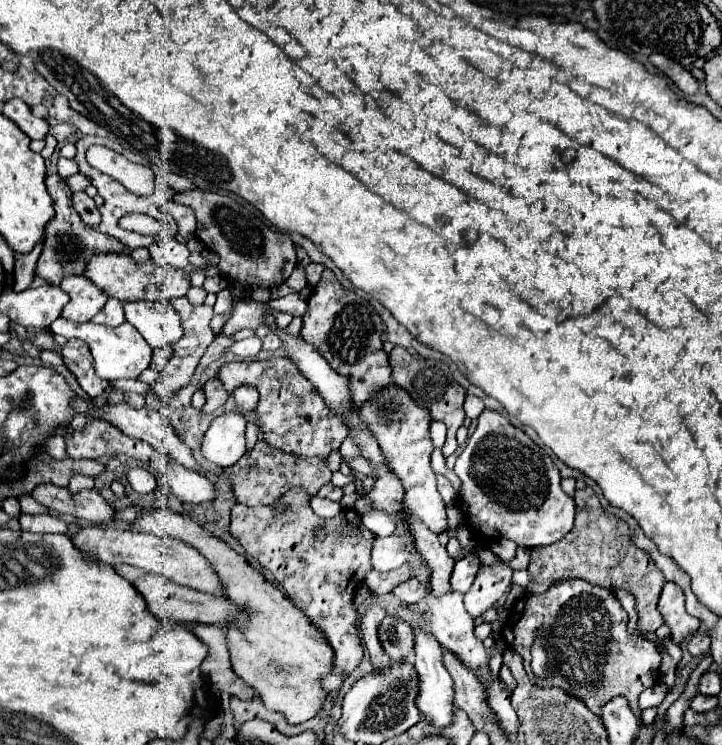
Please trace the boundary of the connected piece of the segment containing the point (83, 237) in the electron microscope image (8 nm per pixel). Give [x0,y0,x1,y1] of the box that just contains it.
[36,174,132,286]

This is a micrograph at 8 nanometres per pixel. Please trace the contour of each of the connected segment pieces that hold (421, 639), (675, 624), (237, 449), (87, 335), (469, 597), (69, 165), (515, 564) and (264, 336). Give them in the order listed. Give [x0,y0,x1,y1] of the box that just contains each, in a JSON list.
[[414,628,454,728],[658,582,700,644],[202,410,246,468],[50,318,152,380],[464,564,512,618],[58,158,78,178],[508,548,530,572],[256,326,282,350]]

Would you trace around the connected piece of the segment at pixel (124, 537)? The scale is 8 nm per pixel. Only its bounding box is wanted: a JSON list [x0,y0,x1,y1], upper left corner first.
[72,526,226,598]

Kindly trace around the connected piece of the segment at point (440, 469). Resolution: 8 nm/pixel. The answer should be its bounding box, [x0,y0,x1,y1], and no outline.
[432,448,460,492]

